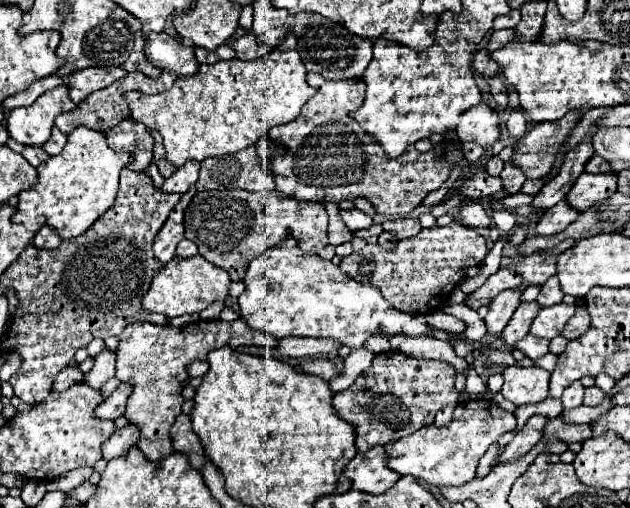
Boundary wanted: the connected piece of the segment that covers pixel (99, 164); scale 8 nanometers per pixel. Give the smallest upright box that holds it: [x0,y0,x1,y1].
[17,127,131,239]

